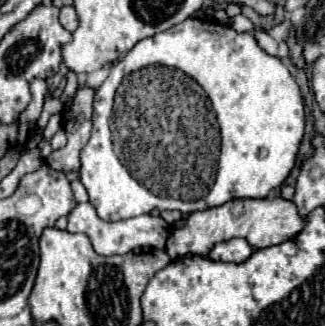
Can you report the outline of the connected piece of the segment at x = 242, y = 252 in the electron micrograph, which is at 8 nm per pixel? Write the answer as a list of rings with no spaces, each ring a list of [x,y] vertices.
[[[232,238],[226,242],[214,244],[208,258],[218,262],[242,262],[250,256],[250,252],[252,252],[252,246],[244,238]]]

